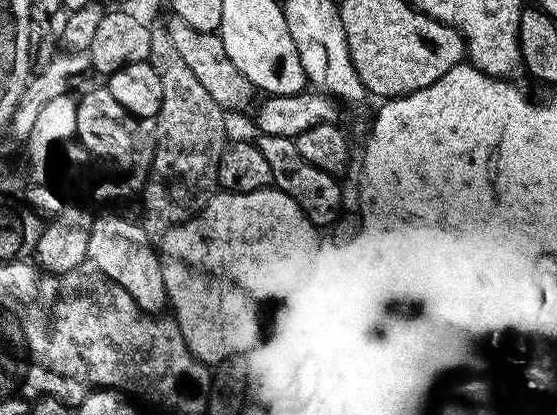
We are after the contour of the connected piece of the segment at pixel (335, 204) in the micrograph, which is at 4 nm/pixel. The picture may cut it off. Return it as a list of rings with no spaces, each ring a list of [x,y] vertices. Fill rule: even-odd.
[[[270,134],[269,136],[261,135],[258,140],[262,154],[266,154],[266,162],[270,162],[270,174],[272,175],[273,185],[281,188],[310,218],[310,222],[317,226],[335,225],[336,217],[341,215],[344,204],[344,192],[340,189],[340,184],[333,173],[326,170],[318,170],[302,154],[298,154],[298,146],[295,139],[291,136],[279,136]]]

